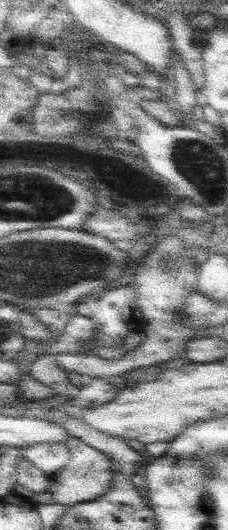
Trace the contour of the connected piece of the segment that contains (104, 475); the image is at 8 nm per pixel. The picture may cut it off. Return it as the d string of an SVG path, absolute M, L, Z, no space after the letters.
M71 436L67 444L70 450L69 463L48 476L49 488L47 491L51 492L54 502L71 507L103 496L111 488L111 478L113 478L111 458L79 437Z

